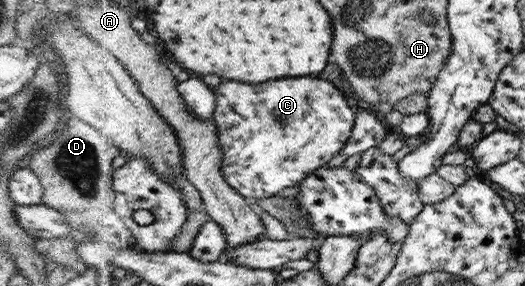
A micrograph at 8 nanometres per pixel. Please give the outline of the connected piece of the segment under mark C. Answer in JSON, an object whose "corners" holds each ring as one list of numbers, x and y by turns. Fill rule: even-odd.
{"corners":[[275,79,255,87,241,81,222,81,214,89,218,95,218,109,213,118,224,149,223,171,227,181,247,197,270,198,287,187,299,186,307,176,341,155,353,135,353,109,347,105,345,93,327,79]]}

